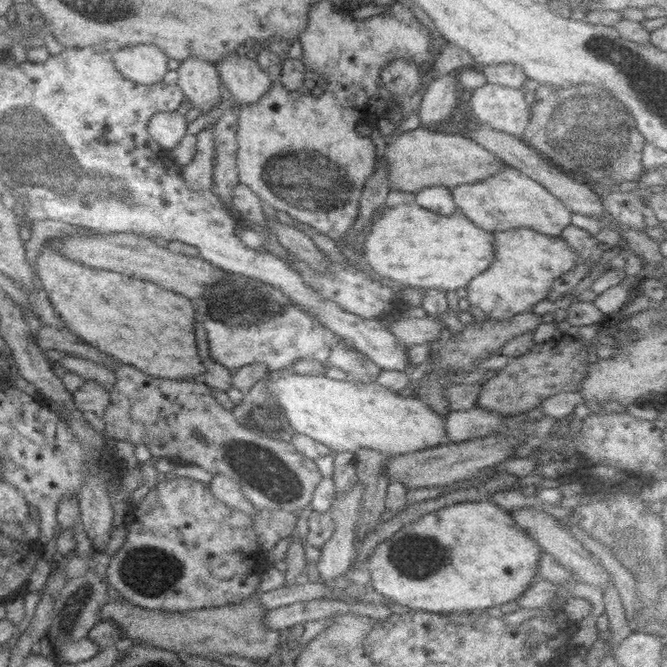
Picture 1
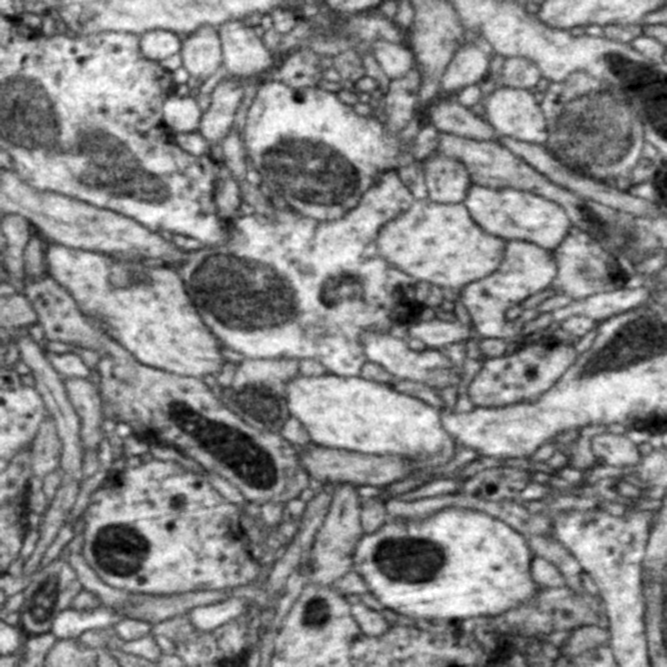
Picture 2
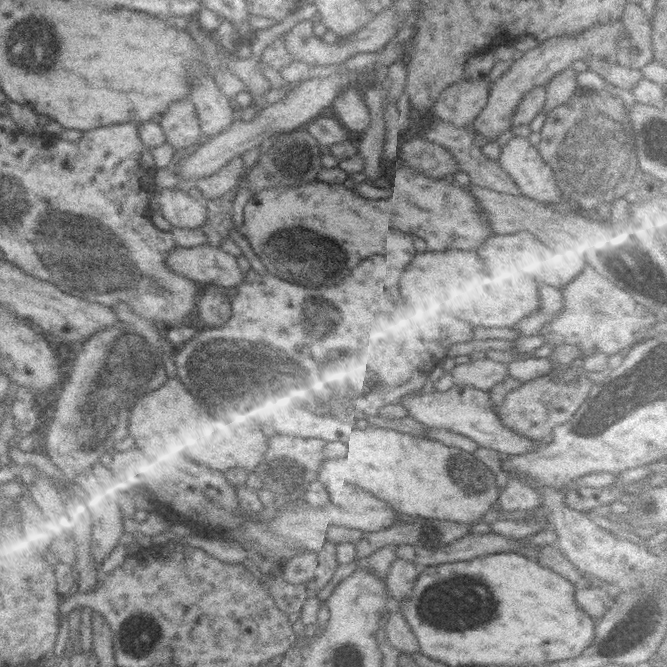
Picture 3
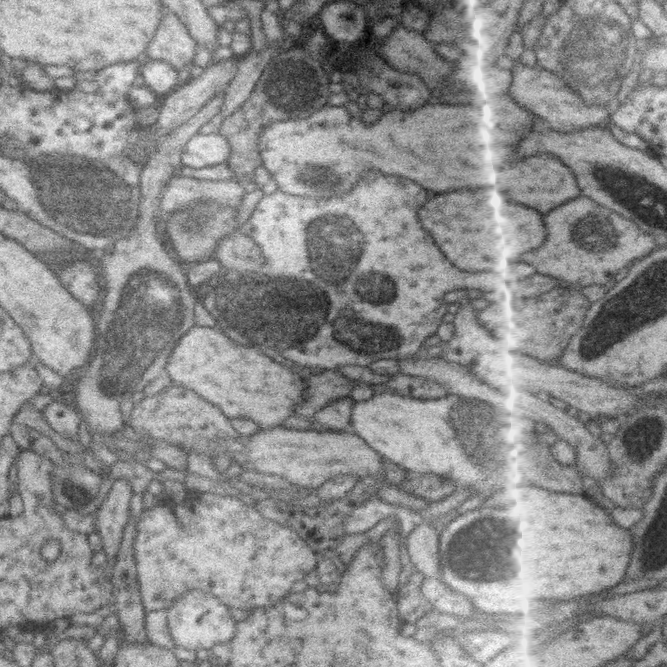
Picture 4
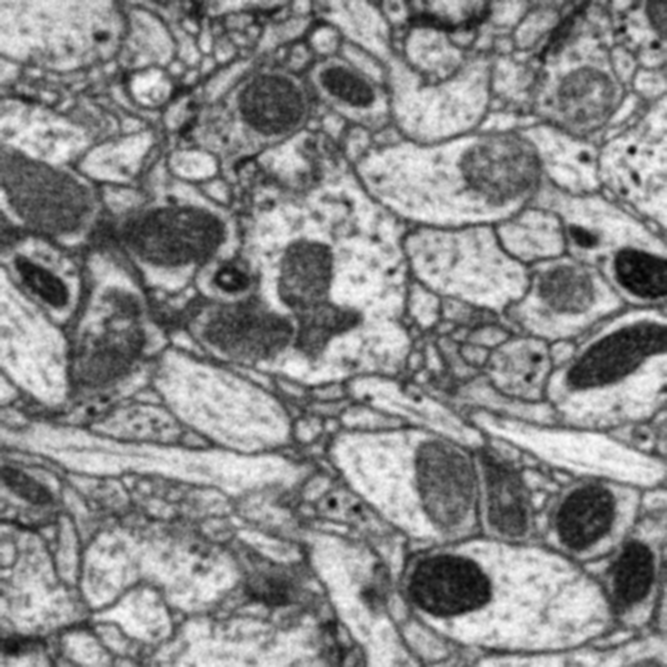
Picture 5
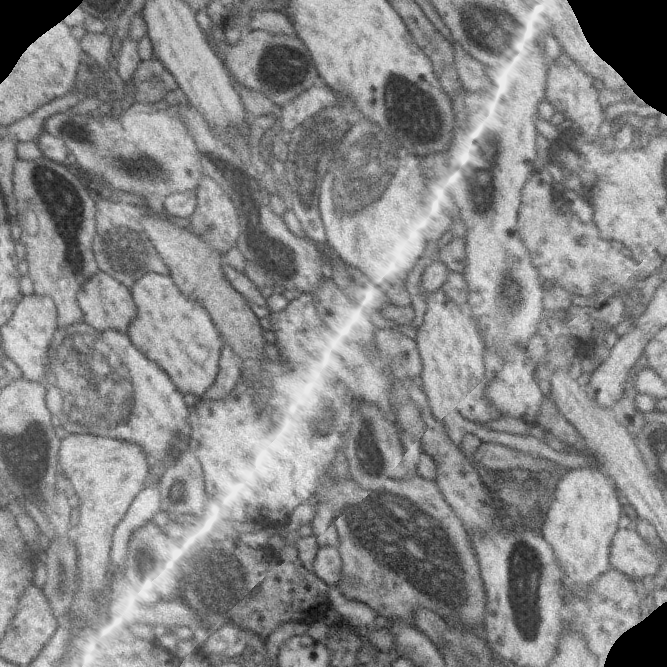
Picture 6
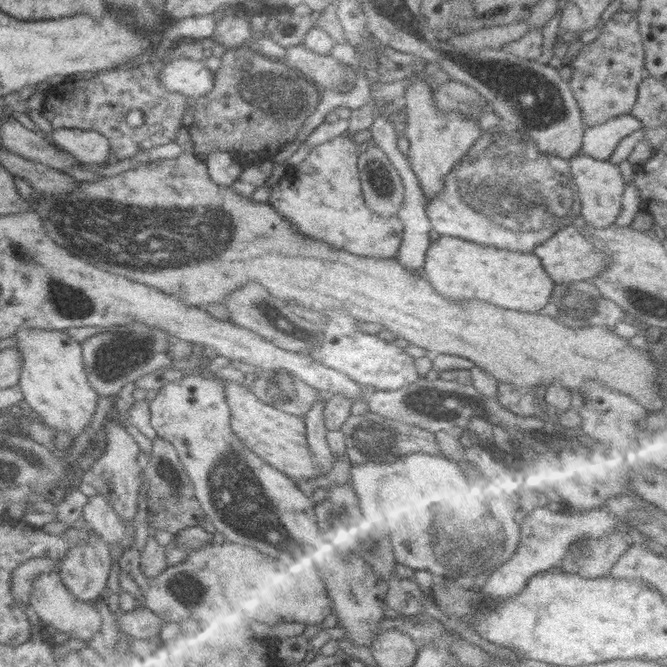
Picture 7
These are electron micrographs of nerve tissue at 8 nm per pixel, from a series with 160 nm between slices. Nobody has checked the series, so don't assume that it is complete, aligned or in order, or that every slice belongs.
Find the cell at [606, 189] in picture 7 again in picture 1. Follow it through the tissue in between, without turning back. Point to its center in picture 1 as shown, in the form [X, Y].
[503, 108]

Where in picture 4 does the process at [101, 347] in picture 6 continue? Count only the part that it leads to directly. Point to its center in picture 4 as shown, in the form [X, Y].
[443, 146]

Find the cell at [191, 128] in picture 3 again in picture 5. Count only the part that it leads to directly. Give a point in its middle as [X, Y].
[148, 42]

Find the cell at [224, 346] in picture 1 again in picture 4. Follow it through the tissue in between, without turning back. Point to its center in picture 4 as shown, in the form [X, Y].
[311, 302]

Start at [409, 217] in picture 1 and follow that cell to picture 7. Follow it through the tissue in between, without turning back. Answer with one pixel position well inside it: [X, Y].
[462, 271]

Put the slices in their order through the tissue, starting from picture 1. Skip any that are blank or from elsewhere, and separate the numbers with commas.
1, 2, 3, 4, 5, 6, 7

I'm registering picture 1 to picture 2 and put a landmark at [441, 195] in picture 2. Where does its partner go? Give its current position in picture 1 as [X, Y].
[442, 196]

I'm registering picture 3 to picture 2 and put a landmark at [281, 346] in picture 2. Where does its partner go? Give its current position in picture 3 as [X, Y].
[296, 420]

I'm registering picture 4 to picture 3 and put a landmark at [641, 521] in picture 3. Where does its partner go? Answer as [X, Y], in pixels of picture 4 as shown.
[652, 438]

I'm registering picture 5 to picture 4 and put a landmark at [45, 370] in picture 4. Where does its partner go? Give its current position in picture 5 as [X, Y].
[10, 373]

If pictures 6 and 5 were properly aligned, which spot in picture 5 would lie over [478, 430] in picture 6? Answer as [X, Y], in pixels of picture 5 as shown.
[189, 367]

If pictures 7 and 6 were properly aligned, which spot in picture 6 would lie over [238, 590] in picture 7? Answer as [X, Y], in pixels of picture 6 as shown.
[569, 244]

